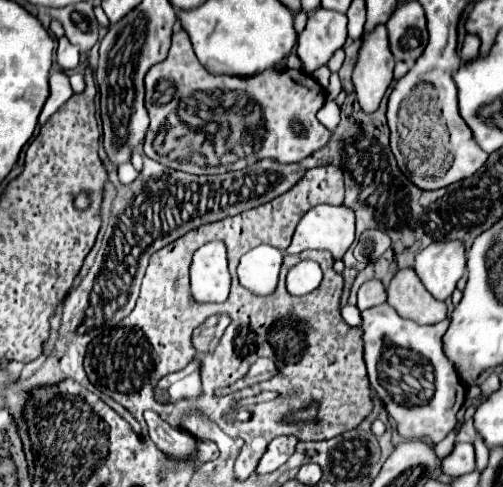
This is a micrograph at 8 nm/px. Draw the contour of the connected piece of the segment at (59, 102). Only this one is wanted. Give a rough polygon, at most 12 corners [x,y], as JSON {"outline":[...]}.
{"outline":[[64,71],[50,75],[50,97],[40,113],[46,123],[70,97]]}

